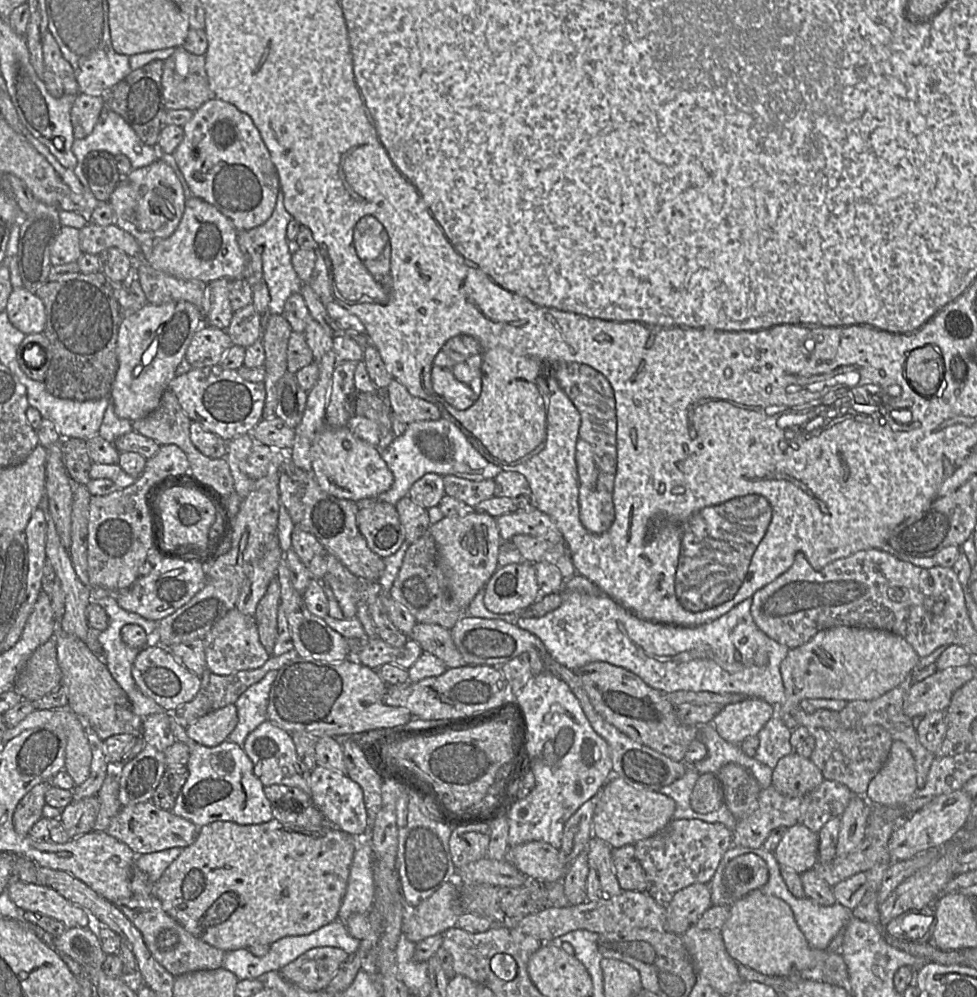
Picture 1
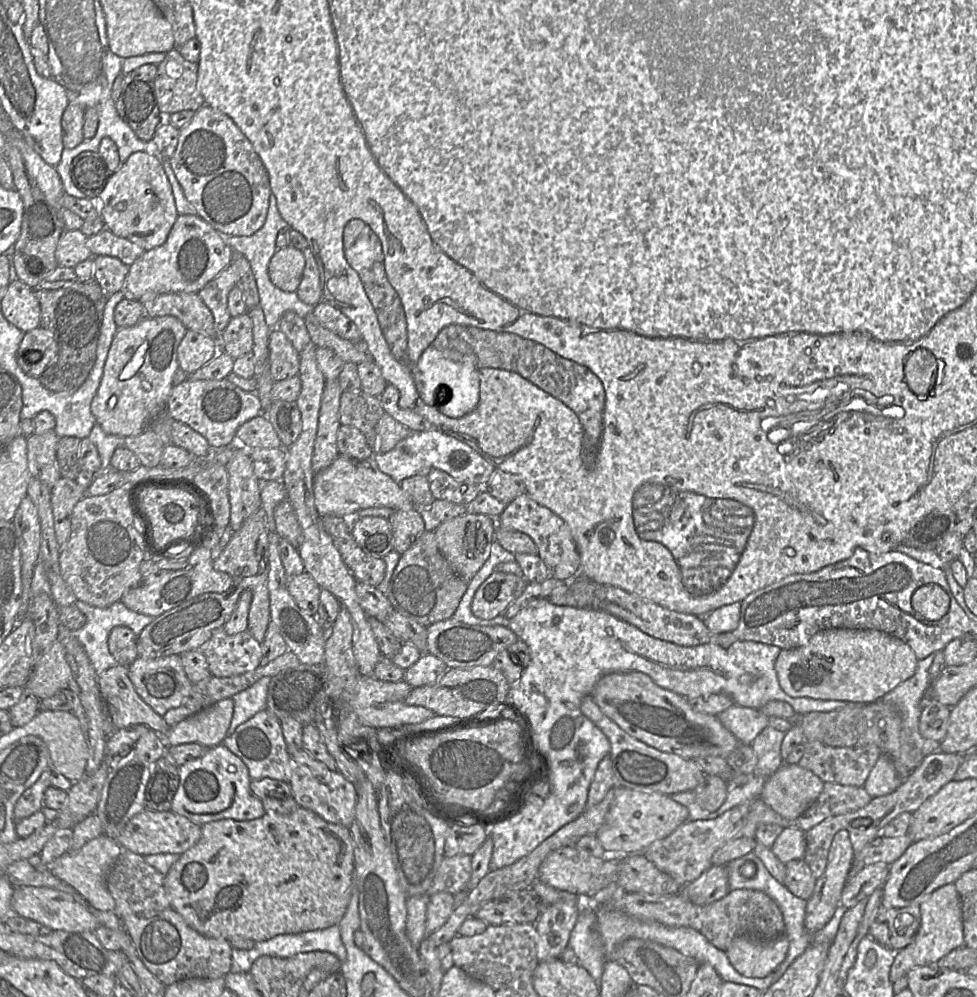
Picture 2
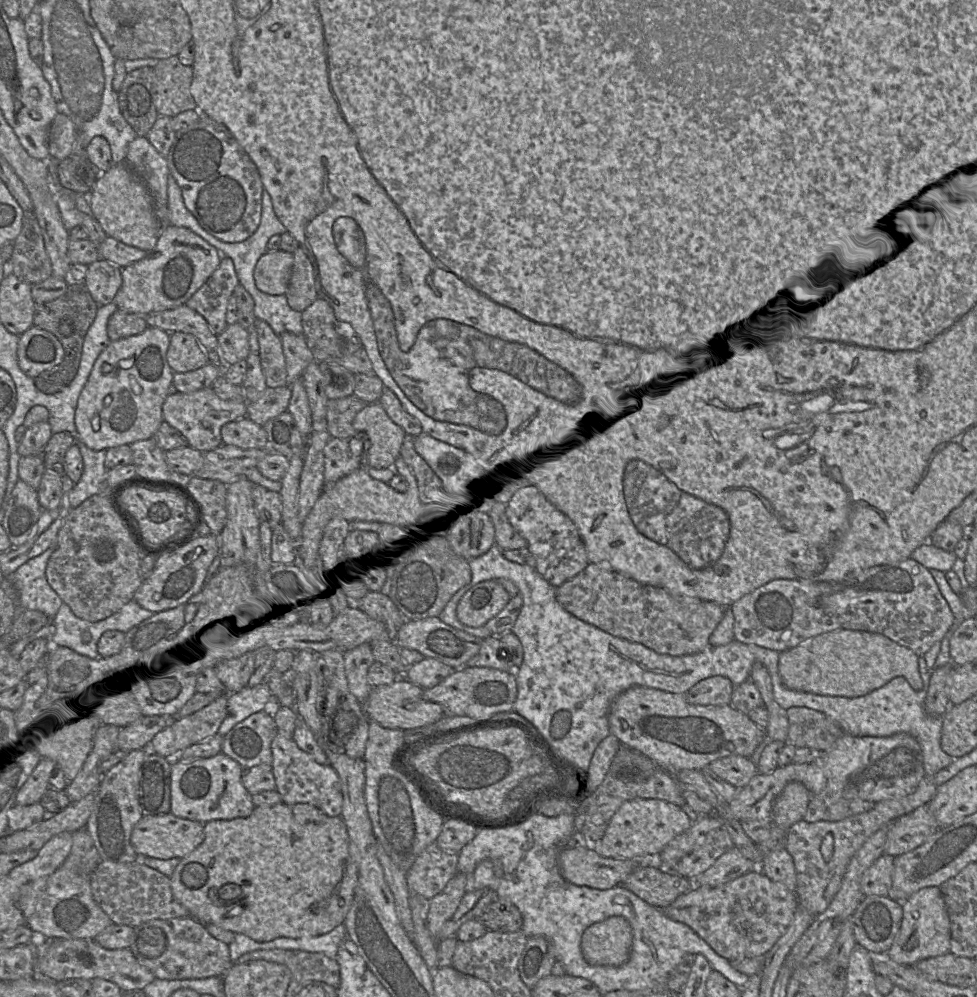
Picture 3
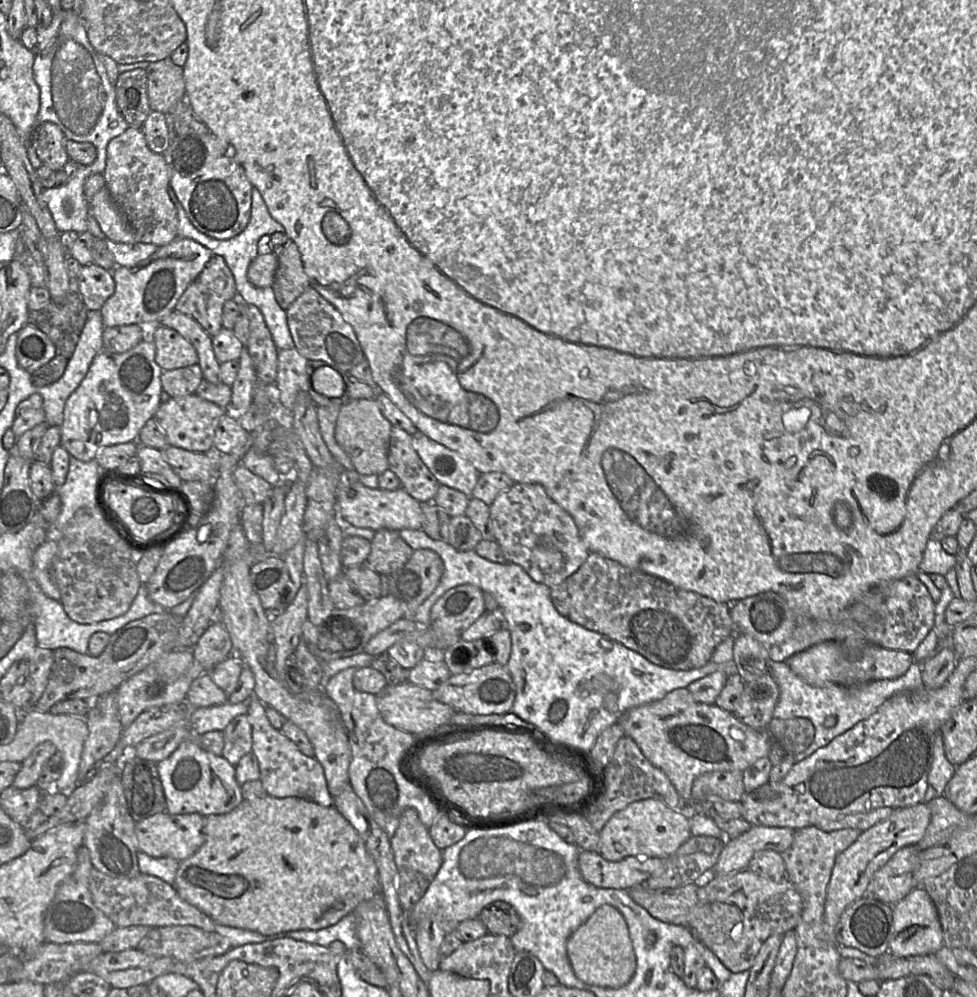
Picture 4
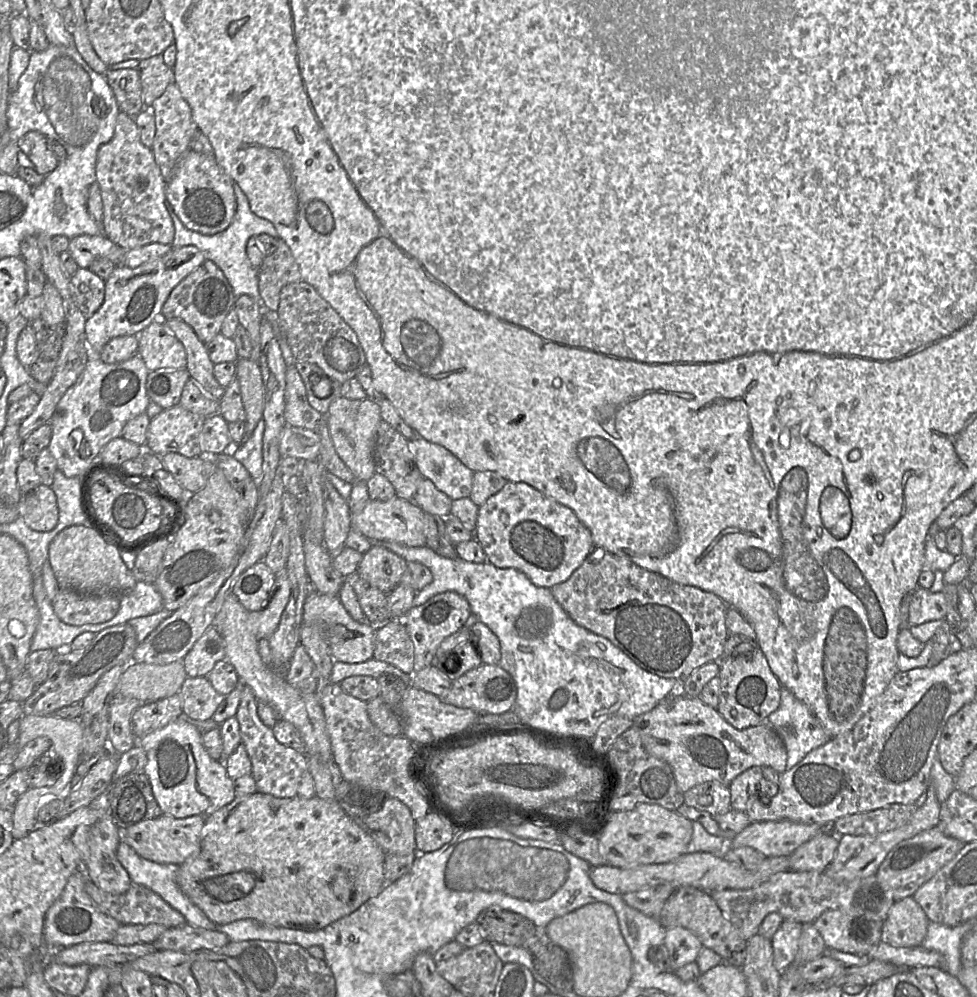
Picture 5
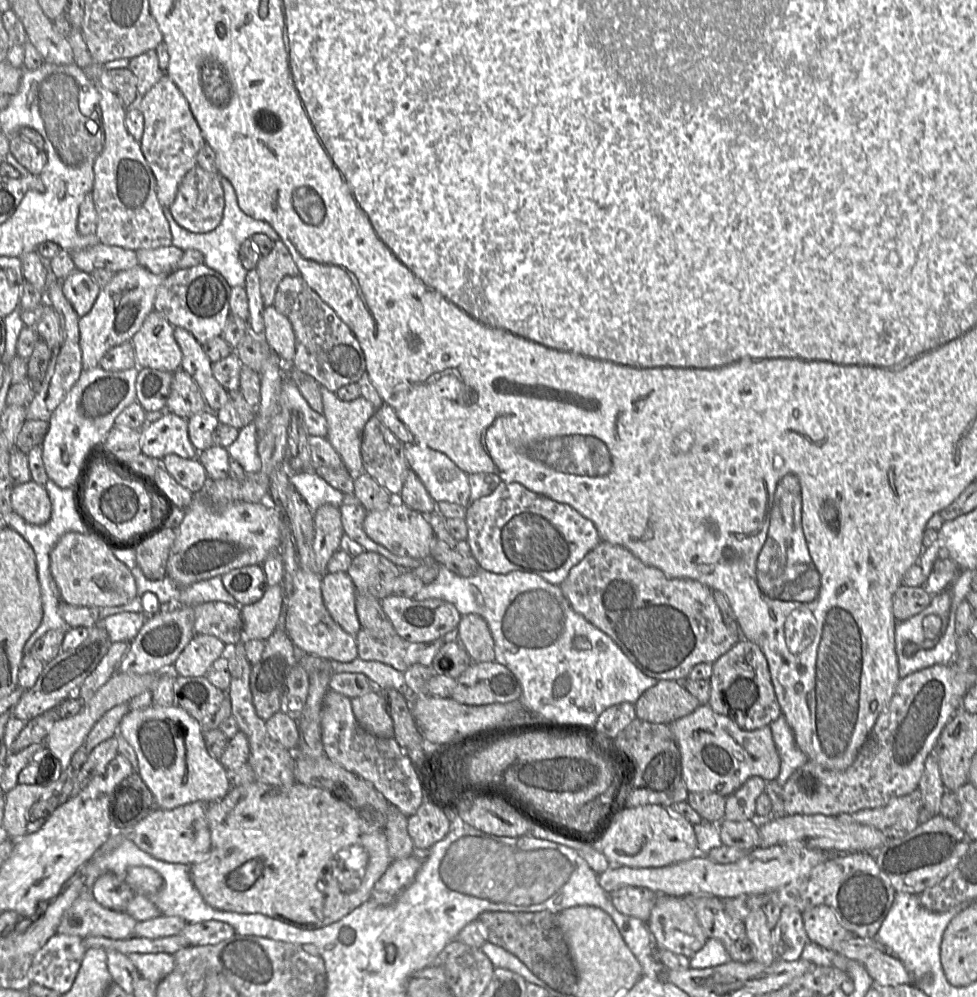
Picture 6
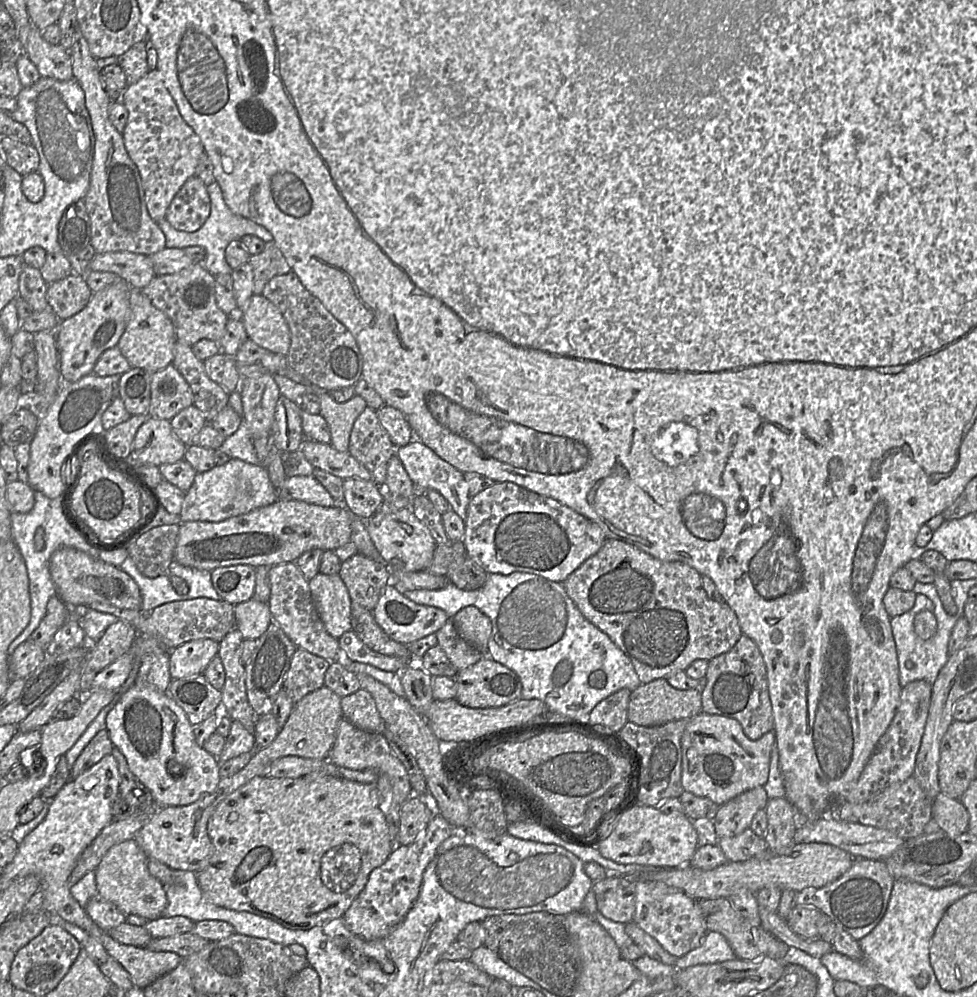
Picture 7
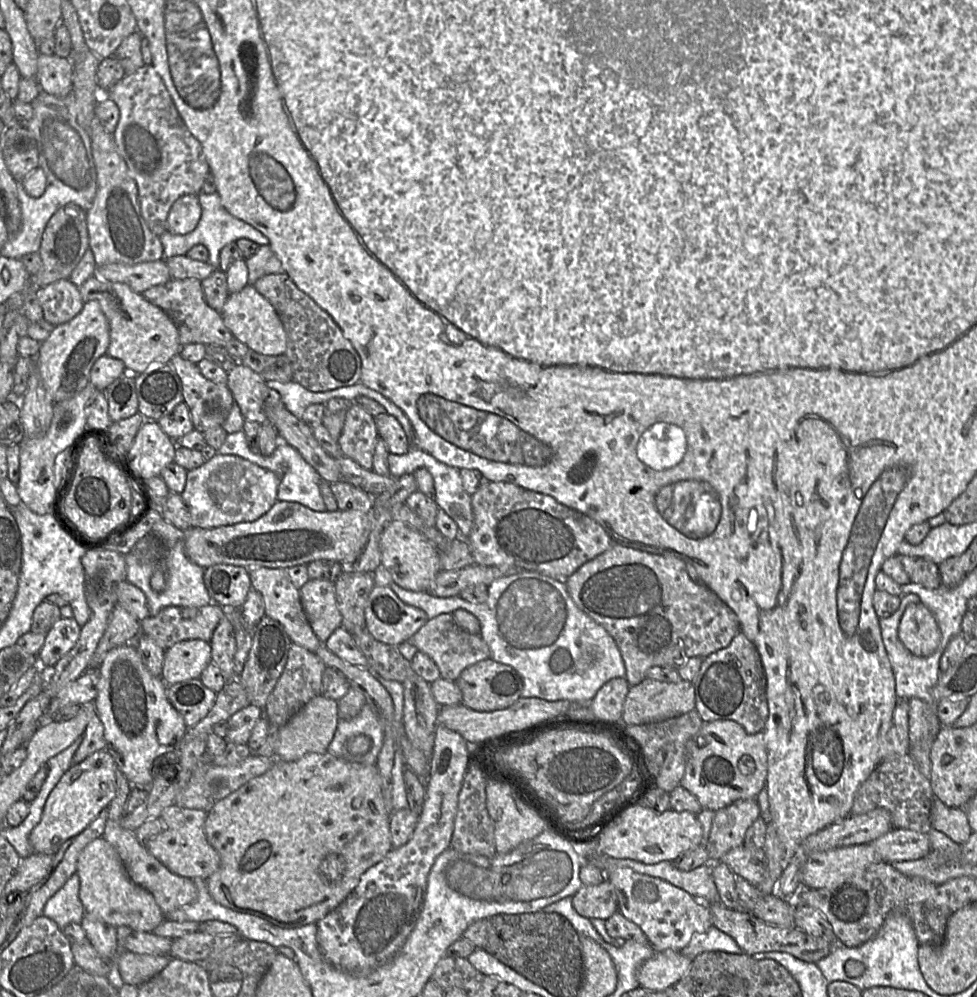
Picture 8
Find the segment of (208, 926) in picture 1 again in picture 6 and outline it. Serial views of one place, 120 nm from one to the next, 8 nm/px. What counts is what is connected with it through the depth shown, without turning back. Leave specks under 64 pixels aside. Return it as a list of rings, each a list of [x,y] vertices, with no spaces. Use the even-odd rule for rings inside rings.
[[[254,781],[244,786],[231,788],[223,799],[209,804],[207,820],[211,838],[209,855],[204,860],[190,866],[191,880],[204,901],[220,911],[241,914],[259,913],[302,930],[326,927],[368,901],[374,885],[392,862],[384,829],[369,824],[355,809],[327,790],[302,783],[280,787]]]

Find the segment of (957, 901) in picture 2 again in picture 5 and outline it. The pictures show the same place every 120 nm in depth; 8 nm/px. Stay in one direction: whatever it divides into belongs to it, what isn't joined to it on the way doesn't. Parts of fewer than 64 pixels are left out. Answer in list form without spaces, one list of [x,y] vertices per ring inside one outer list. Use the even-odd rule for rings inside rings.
[[[912,897],[895,901],[883,923],[881,941],[894,947],[919,947],[928,923],[927,915]]]

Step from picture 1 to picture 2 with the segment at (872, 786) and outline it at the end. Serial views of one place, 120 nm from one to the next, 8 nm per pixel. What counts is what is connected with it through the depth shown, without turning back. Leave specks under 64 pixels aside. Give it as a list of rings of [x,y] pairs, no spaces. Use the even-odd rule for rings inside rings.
[[[882,754],[871,770],[864,788],[873,798],[893,792],[902,781],[893,760],[887,754]]]

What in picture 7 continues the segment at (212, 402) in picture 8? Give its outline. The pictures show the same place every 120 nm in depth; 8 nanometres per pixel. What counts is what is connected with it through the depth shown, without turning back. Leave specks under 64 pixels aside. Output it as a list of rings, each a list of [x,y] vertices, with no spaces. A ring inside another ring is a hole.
[[[177,341],[172,364],[190,385],[193,405],[203,413],[207,423],[210,423],[227,406],[230,394],[210,379],[204,362],[195,356],[191,346]]]

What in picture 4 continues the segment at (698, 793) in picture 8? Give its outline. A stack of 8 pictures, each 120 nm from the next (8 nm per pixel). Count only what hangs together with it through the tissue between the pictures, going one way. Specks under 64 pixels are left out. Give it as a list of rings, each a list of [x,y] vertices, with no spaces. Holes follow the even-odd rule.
[[[686,688],[675,689],[658,701],[625,711],[617,723],[623,728],[624,735],[636,742],[643,755],[668,776],[686,804],[692,803],[691,788],[698,776],[712,771],[742,772],[757,759],[767,757],[773,743],[766,730],[754,729],[744,724],[732,712],[723,710],[715,704],[698,702]]]

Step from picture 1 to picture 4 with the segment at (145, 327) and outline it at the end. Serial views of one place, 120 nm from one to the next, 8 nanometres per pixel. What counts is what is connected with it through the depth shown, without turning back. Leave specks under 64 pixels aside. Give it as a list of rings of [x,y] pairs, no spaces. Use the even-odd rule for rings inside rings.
[[[147,336],[124,353],[113,354],[102,350],[93,359],[80,385],[65,402],[63,422],[60,425],[60,446],[70,456],[87,462],[94,460],[104,447],[137,441],[140,430],[150,418],[154,417],[161,404],[162,371],[155,361],[155,345]]]

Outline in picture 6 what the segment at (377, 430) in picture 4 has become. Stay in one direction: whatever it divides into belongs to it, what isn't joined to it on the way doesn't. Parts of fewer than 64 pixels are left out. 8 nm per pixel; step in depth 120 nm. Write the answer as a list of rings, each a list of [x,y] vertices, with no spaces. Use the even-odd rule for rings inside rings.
[[[321,385],[323,402],[323,416],[327,421],[327,440],[341,457],[346,469],[354,479],[363,473],[361,456],[361,442],[367,421],[375,415],[376,408],[364,397],[360,396],[352,401],[340,400],[336,392],[331,392]]]

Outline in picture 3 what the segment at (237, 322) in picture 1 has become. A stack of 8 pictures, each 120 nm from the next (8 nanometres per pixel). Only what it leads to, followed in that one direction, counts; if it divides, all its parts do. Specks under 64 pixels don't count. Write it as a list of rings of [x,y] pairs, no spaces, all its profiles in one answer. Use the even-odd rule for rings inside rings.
[[[239,323],[228,325],[217,336],[220,354],[226,365],[245,360],[249,354],[249,333]]]

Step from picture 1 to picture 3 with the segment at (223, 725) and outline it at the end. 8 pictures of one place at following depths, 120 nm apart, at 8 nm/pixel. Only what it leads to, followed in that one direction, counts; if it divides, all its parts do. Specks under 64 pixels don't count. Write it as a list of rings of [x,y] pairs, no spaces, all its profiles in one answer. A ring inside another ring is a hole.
[[[225,695],[189,716],[180,719],[172,717],[172,723],[154,736],[149,750],[174,759],[184,749],[215,736],[227,713]]]

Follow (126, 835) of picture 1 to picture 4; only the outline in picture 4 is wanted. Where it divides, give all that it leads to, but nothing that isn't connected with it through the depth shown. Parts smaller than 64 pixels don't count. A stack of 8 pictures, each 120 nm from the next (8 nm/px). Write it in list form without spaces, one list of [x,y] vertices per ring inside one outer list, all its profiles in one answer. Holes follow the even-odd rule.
[[[158,813],[135,824],[134,834],[139,851],[154,858],[173,858],[179,862],[195,854],[204,843],[203,816]]]

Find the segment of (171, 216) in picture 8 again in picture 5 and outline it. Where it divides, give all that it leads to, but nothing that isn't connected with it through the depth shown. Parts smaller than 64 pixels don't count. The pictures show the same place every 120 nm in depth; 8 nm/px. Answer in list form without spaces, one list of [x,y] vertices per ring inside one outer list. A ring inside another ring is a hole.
[[[192,149],[185,152],[175,165],[174,175],[168,179],[166,184],[166,199],[170,202],[175,214],[187,229],[204,235],[214,235],[227,229],[236,212],[232,178],[218,165],[214,154],[201,154]]]

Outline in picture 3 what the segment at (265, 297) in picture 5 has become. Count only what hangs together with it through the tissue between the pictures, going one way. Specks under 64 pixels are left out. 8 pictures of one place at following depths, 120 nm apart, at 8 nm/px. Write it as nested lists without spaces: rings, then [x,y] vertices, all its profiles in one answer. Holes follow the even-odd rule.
[[[302,248],[293,252],[294,263],[285,296],[288,305],[302,312],[317,298],[312,263]]]

